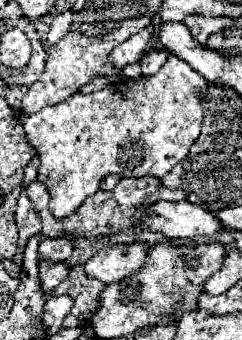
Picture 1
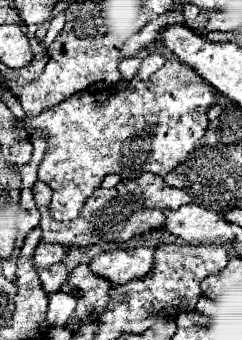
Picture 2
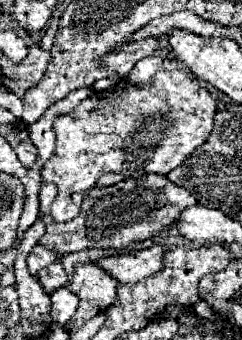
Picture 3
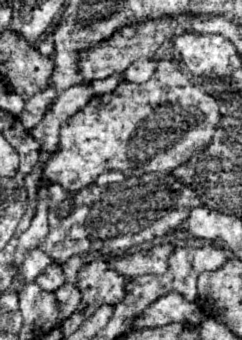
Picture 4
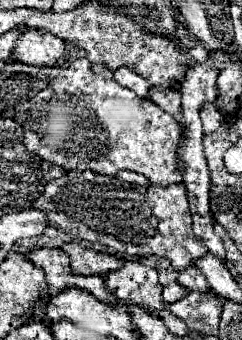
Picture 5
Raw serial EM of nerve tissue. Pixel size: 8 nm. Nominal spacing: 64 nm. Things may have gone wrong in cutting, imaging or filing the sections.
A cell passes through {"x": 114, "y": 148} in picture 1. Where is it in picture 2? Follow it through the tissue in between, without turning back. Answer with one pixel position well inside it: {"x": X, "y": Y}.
{"x": 136, "y": 127}

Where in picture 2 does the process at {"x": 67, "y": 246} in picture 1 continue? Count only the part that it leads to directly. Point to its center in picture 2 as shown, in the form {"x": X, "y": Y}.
{"x": 46, "y": 255}

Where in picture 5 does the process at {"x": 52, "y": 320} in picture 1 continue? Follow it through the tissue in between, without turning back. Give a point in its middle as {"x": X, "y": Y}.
{"x": 173, "y": 292}

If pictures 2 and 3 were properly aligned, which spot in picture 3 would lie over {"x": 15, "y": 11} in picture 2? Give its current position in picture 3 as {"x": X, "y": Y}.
{"x": 15, "y": 11}

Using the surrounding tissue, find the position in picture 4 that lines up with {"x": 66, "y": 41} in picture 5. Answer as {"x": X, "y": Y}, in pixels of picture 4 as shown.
{"x": 175, "y": 41}

